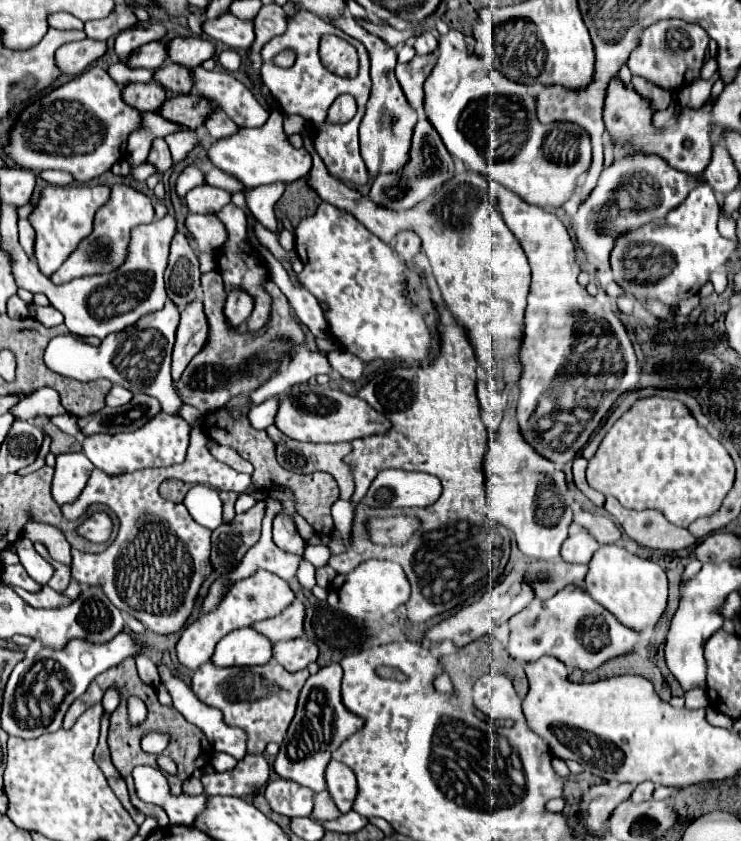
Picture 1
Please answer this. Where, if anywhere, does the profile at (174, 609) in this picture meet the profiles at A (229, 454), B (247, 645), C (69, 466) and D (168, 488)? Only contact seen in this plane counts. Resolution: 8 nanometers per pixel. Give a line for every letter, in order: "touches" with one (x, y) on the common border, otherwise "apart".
A: touches (228, 464)
B: apart
C: touches (82, 489)
D: touches (167, 498)

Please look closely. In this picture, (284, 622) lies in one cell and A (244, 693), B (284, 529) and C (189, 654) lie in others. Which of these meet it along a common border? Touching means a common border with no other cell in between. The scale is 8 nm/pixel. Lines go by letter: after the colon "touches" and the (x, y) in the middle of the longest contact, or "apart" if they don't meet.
A: apart
B: apart
C: touches (275, 614)

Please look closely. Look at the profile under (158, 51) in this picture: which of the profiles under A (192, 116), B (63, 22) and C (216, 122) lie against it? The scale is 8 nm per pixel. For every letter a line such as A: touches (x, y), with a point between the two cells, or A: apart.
A: apart
B: apart
C: apart

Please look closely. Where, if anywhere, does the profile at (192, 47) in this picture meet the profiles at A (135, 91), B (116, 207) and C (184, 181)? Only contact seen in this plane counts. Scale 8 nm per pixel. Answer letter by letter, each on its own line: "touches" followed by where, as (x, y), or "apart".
A: apart
B: apart
C: apart

